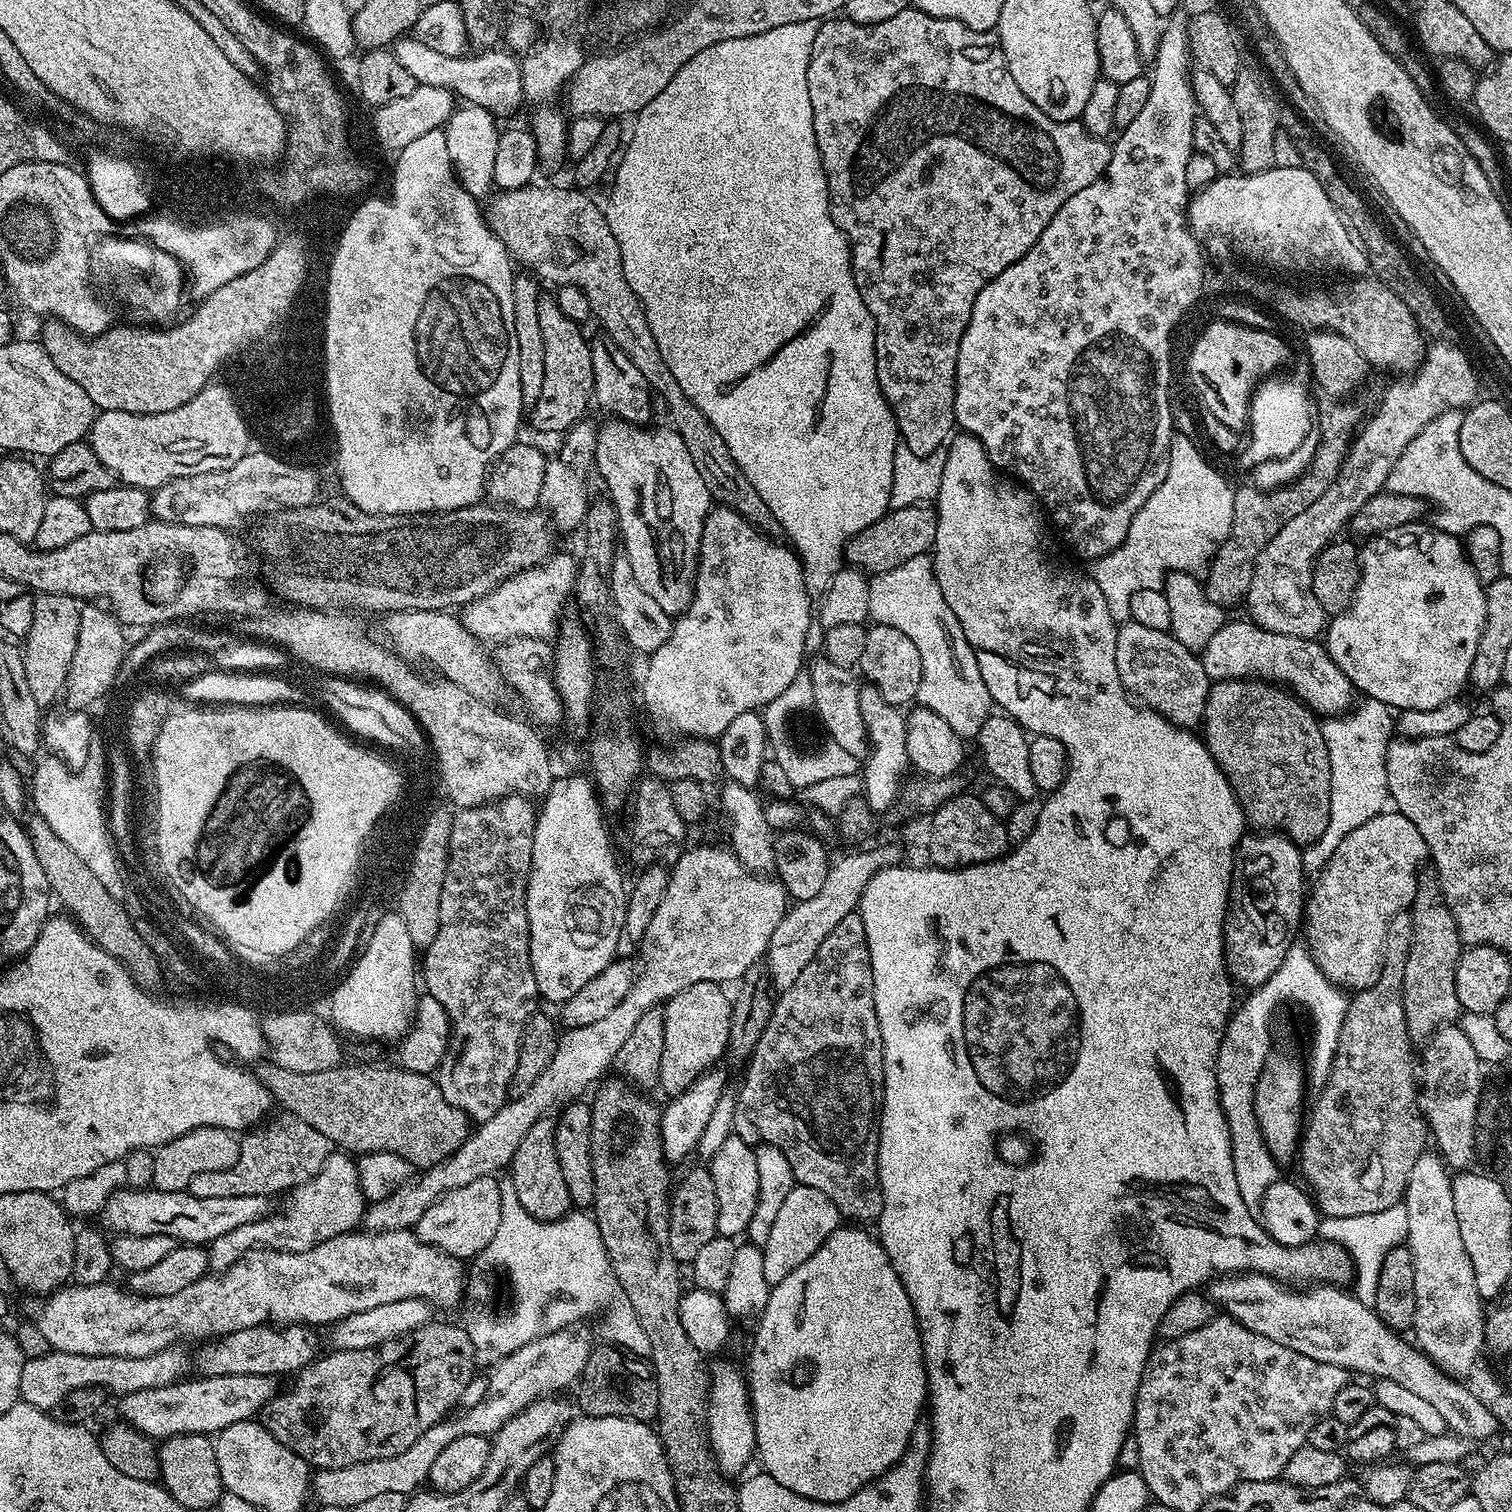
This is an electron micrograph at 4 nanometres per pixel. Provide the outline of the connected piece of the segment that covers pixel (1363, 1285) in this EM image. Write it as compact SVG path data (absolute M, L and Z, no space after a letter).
M1403 1203L1390 1206L1386 1210L1378 1210L1378 1214L1358 1214L1354 1218L1324 1216L1320 1222L1319 1235L1325 1241L1346 1249L1354 1269L1354 1294L1358 1302L1375 1308L1382 1262L1386 1262L1386 1254L1390 1254L1390 1250L1401 1247L1408 1239L1407 1216Z

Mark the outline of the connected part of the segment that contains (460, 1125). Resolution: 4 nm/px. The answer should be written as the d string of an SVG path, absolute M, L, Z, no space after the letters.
M264 1060L255 1065L254 1071L256 1080L266 1086L273 1101L278 1106L280 1104L285 1113L302 1118L325 1135L333 1147L354 1156L397 1154L415 1169L432 1168L468 1139L468 1116L450 1106L439 1083L431 1075L391 1067L339 1064L330 1070L305 1074L278 1067L273 1060Z

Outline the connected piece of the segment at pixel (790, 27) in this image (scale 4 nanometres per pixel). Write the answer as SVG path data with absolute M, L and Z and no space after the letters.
M814 20L776 24L762 34L718 42L694 54L694 58L670 78L670 86L635 113L636 125L615 165L616 181L604 208L604 216L622 254L626 282L630 282L630 290L634 290L640 299L654 342L658 342L658 350L662 350L662 358L670 368L670 374L674 374L674 382L678 382L682 394L702 410L710 426L722 434L726 450L734 454L734 462L738 462L742 474L750 478L750 486L758 490L758 498L762 498L770 514L774 514L779 531L788 535L787 543L800 558L806 590L813 598L823 597L828 583L840 571L845 544L889 511L894 454L902 442L892 407L878 386L876 323L870 310L866 310L866 302L862 302L862 294L858 294L858 286L852 277L852 250L848 247L848 238L830 214L828 179L814 138L806 70L817 27Z

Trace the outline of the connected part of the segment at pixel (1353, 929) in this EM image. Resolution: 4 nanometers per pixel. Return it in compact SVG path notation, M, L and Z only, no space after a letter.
M1395 810L1381 812L1342 839L1333 857L1315 877L1316 885L1313 888L1311 885L1302 921L1302 936L1308 939L1306 947L1322 974L1326 974L1333 984L1358 993L1378 982L1378 974L1382 974L1384 965L1386 926L1390 926L1390 918L1411 909L1418 883L1416 871L1420 863L1428 859L1428 847L1422 834L1418 834L1418 826Z

